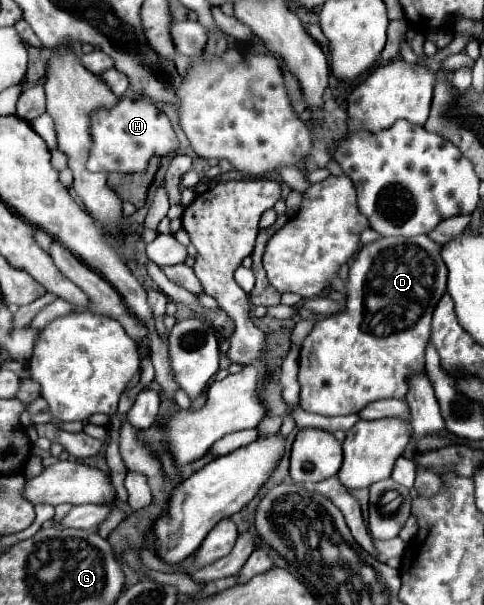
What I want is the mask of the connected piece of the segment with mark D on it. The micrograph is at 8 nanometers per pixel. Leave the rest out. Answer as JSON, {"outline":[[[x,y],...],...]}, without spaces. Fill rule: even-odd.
{"outline":[[[418,235],[418,237],[382,237],[378,241],[372,241],[368,245],[362,245],[360,251],[356,253],[352,265],[350,265],[350,275],[346,281],[346,309],[340,313],[334,313],[326,319],[316,321],[314,329],[310,331],[310,335],[302,341],[302,349],[300,349],[300,369],[298,369],[298,383],[300,383],[300,407],[308,413],[318,413],[318,415],[326,415],[326,417],[336,417],[336,415],[350,415],[350,413],[358,413],[362,411],[362,407],[366,407],[372,401],[378,399],[404,399],[408,393],[408,379],[412,375],[424,373],[424,351],[430,339],[430,319],[432,319],[432,311],[436,307],[436,303],[440,301],[440,297],[446,291],[446,277],[448,277],[448,269],[440,257],[442,245],[434,243],[428,235]]]}

